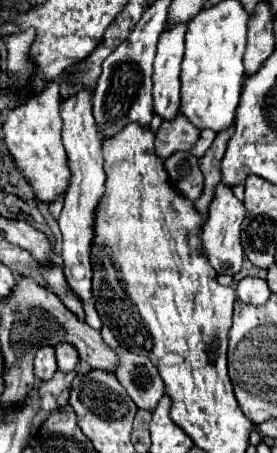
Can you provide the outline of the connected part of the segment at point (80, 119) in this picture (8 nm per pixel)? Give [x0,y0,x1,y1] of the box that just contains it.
[59,94,105,302]

